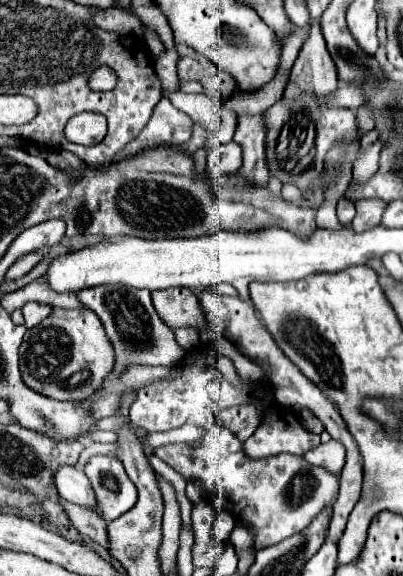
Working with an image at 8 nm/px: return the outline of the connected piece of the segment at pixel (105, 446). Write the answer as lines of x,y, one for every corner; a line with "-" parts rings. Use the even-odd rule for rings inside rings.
93,443
93,445
89,445
89,447
81,453
81,457
79,457
79,461
77,461
75,467
83,469
83,465
87,463
87,459
91,459
93,455
107,455
107,453
113,453
113,455
115,455
115,443

